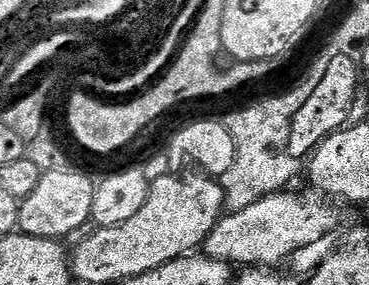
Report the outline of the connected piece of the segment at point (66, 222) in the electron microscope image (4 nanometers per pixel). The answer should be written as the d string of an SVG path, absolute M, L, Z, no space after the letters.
M74 166L44 172L41 182L37 182L37 190L33 190L29 198L18 201L18 231L33 238L62 241L63 236L77 231L83 223L87 224L90 221L96 185L95 180L91 181L85 173L78 172Z

